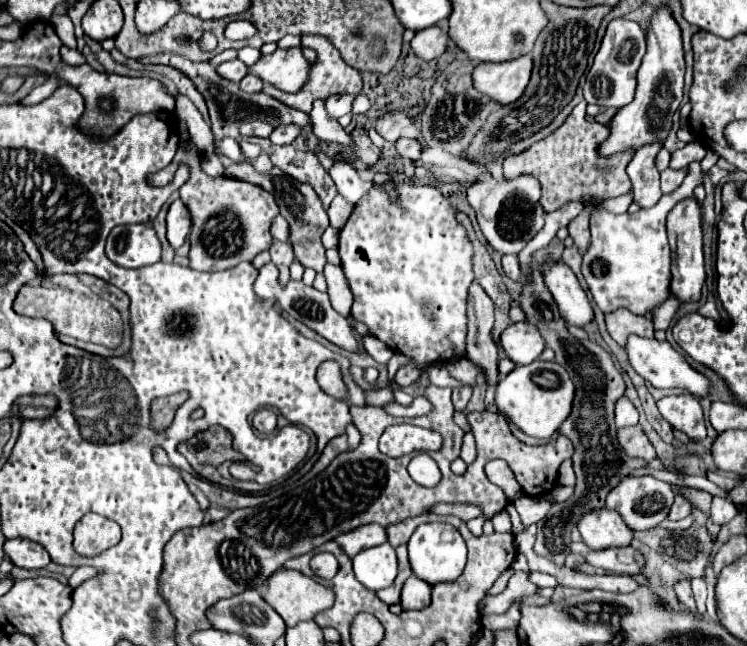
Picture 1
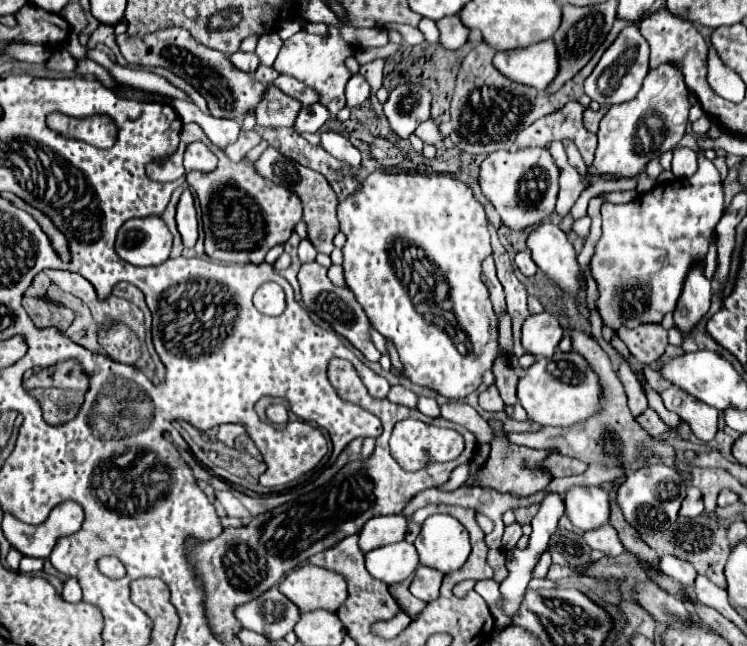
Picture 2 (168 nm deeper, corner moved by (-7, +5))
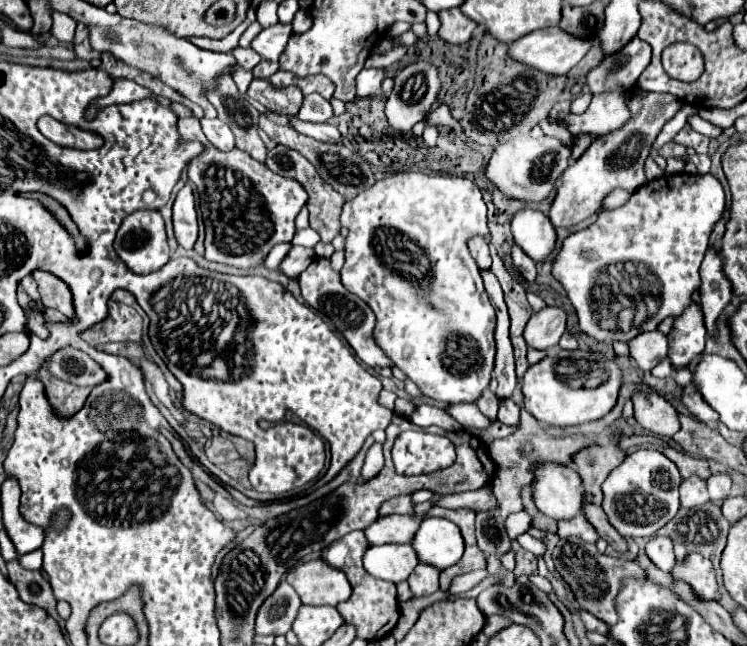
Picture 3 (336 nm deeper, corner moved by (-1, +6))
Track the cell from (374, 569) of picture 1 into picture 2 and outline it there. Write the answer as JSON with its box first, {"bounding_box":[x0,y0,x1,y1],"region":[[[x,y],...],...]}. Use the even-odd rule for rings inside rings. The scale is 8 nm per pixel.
{"bounding_box":[365,541,419,585],"region":[[[401,541],[365,553],[365,565],[375,579],[393,585],[405,581],[417,569],[419,555],[411,543]]]}

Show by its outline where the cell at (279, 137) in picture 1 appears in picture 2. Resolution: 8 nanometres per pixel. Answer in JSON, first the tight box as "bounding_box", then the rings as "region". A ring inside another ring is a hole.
{"bounding_box":[295,103,329,133],"region":[[[313,103],[313,105],[307,105],[299,111],[299,117],[295,121],[295,131],[309,131],[309,133],[317,133],[325,121],[329,119],[329,109],[323,105],[323,103]]]}

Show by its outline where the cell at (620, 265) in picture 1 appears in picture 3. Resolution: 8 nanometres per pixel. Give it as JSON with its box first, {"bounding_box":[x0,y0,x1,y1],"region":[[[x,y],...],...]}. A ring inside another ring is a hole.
{"bounding_box":[553,172,725,342],"region":[[[685,172],[673,174],[669,180],[663,176],[643,184],[623,206],[615,210],[601,210],[589,228],[573,232],[565,238],[553,264],[553,276],[563,284],[567,298],[579,316],[579,328],[601,342],[627,342],[641,332],[655,330],[663,318],[681,314],[685,306],[689,306],[693,290],[699,288],[699,266],[709,246],[711,230],[723,218],[723,212],[725,190],[721,182],[711,172]],[[615,320],[619,322],[619,328],[613,328]],[[621,326],[629,326],[629,332],[623,332]]]}

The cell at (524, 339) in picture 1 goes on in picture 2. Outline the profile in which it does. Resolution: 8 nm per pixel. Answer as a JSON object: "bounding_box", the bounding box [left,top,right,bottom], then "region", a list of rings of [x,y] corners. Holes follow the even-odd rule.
{"bounding_box":[523,313,563,357],"region":[[[551,313],[529,315],[523,323],[523,347],[535,357],[547,357],[557,351],[557,345],[563,337],[563,327],[557,317]]]}

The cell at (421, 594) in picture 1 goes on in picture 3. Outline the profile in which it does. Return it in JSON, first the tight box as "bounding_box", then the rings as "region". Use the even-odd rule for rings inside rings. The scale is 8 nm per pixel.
{"bounding_box":[409,564,439,596],"region":[[[417,564],[409,576],[409,588],[413,596],[429,596],[439,588],[439,570],[431,564]]]}

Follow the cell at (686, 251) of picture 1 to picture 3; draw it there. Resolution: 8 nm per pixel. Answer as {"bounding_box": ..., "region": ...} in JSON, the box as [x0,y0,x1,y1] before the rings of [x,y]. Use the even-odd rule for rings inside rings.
{"bounding_box":[669,302,705,366],"region":[[[691,302],[685,314],[679,314],[669,332],[669,358],[673,366],[687,366],[705,348],[705,322],[701,308]]]}

